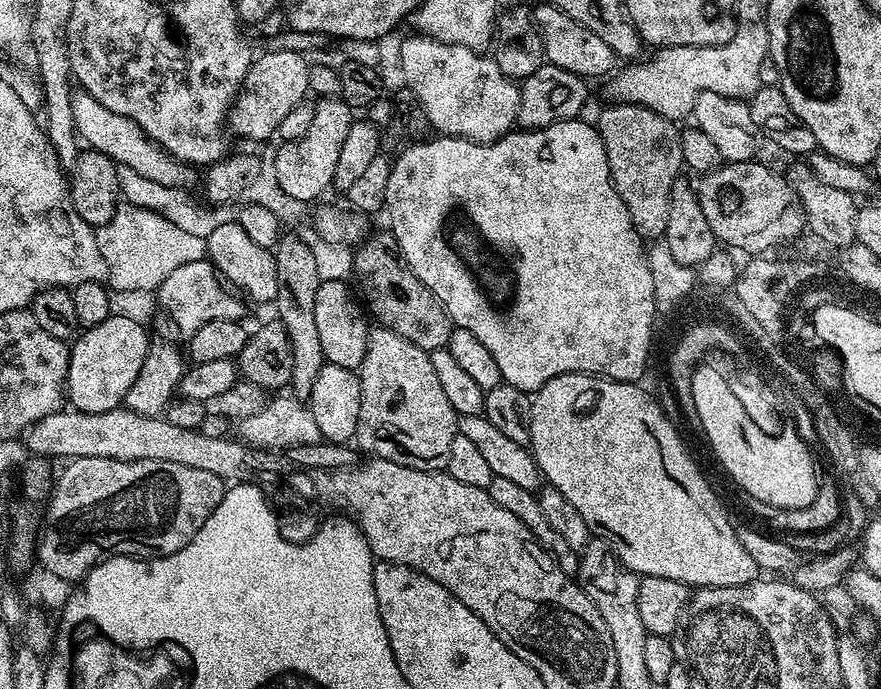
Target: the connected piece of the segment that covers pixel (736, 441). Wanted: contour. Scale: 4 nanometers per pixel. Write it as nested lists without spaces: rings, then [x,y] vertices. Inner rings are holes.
[[[712,368],[696,372],[690,403],[713,454],[720,459],[729,478],[746,495],[753,496],[756,504],[769,504],[775,508],[810,506],[818,487],[818,475],[812,452],[804,445],[805,441],[799,438],[796,442],[770,442],[758,435],[756,428],[749,426],[747,418],[742,418],[740,404],[728,396],[724,381],[715,376]]]

